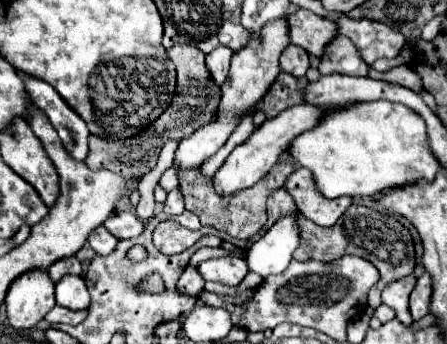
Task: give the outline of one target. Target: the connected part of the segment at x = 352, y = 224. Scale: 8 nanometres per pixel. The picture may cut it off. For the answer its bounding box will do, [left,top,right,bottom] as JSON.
[294,205,414,309]

